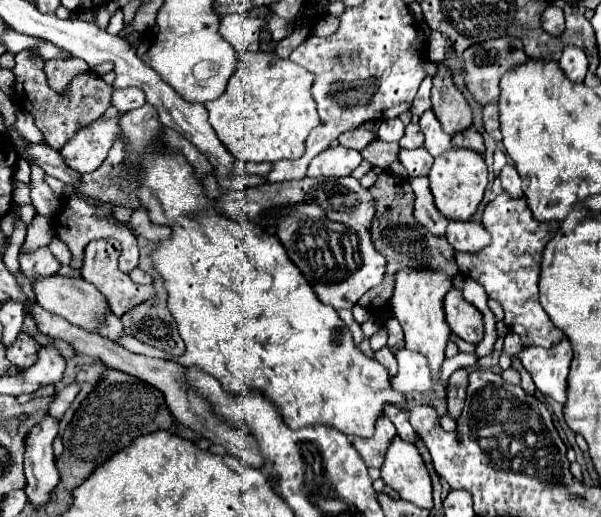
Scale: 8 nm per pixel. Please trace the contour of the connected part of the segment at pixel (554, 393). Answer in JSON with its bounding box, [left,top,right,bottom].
[518,339,572,405]

